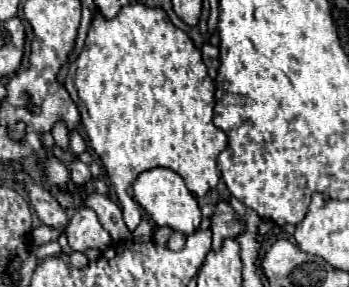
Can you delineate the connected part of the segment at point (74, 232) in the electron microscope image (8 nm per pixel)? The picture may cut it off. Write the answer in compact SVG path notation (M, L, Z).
M80 208L72 216L68 228L66 228L66 238L72 250L84 252L88 248L98 248L106 250L112 244L110 234L102 228L96 212L92 208Z

